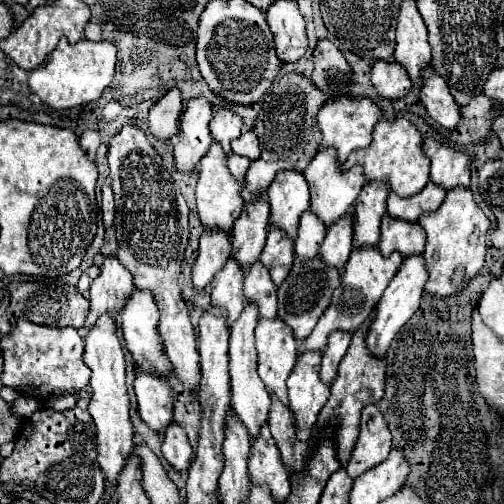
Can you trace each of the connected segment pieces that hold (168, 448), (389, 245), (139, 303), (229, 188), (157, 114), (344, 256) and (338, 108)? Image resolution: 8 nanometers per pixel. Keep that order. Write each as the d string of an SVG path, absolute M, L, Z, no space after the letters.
M172 421L162 435L162 455L180 473L190 467L192 447L186 437L186 431L176 421Z
M384 215L380 231L382 231L382 235L380 235L378 249L382 255L390 255L392 251L400 251L402 257L408 257L414 253L418 253L418 255L424 253L426 235L418 221L406 223L404 219Z
M134 287L130 297L126 299L124 309L118 315L118 321L120 321L120 327L124 331L126 347L132 353L132 357L140 369L146 369L148 373L156 373L160 377L166 377L168 373L172 373L172 365L168 363L168 357L162 351L162 339L158 335L158 307L146 289Z
M212 143L208 149L208 155L202 157L200 161L200 179L196 185L196 203L198 203L198 213L204 223L204 227L220 227L224 231L230 231L234 221L240 217L244 199L242 199L242 183L232 179L232 173L228 171L226 165L228 155L222 151L220 143Z
M178 87L168 89L168 93L150 109L148 115L150 131L158 139L172 139L178 133L178 121L182 111L184 111L184 103L180 89Z
M350 213L336 219L336 223L328 227L326 239L320 247L320 257L326 259L328 265L340 271L344 269L344 263L348 261L348 255L352 251L352 225L354 225L354 219Z
M340 95L338 99L332 99L332 101L324 103L324 107L318 111L316 119L318 119L318 127L320 127L322 135L324 135L320 145L322 147L324 145L336 147L338 149L338 161L344 163L354 149L362 149L362 147L370 145L372 129L380 121L380 117L382 117L382 111L370 97Z

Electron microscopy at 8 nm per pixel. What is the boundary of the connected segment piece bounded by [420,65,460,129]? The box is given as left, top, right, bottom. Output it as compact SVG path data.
M428 65L422 69L424 85L422 85L422 105L426 107L428 115L438 121L446 129L454 129L460 121L460 107L454 103L454 97L444 83L444 79Z

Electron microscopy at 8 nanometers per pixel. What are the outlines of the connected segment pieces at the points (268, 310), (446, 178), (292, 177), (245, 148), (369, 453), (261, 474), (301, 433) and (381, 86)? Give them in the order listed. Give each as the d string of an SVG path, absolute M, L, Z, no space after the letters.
M254 263L246 273L244 295L248 301L258 303L260 319L276 317L276 285L272 283L270 273L262 263Z
M424 139L424 151L432 161L430 179L434 183L440 183L446 191L456 185L470 185L472 155L456 151L436 139Z
M296 169L280 171L268 187L268 195L272 207L270 223L284 229L288 235L296 235L300 213L310 207L310 191L304 175Z
M246 129L242 133L242 137L238 137L238 139L232 141L232 153L244 155L244 157L248 157L252 161L258 159L260 157L260 143L258 143L256 133L252 129Z
M366 405L362 411L360 435L348 459L346 471L352 479L362 475L364 471L382 463L392 449L392 435L386 419L376 409L376 405Z
M268 423L260 427L260 433L252 439L252 451L248 455L250 481L260 485L266 483L278 503L284 503L290 493L290 473L284 469L280 451L272 441Z
M302 351L288 377L290 409L296 415L296 435L300 441L310 441L318 413L330 395L330 387L318 377L320 359L322 351Z
M376 59L372 63L372 85L378 89L382 97L398 99L404 97L412 89L412 81L406 69L398 61Z

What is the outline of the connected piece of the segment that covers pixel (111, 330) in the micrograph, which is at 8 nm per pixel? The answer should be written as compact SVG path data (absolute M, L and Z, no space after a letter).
M100 315L90 333L84 339L84 363L90 367L90 415L96 423L96 439L98 439L98 463L106 475L108 481L116 481L120 475L120 467L124 467L124 461L128 459L132 445L134 445L134 429L128 415L128 391L124 381L124 351L120 347L118 335L116 335L116 321L112 315Z

